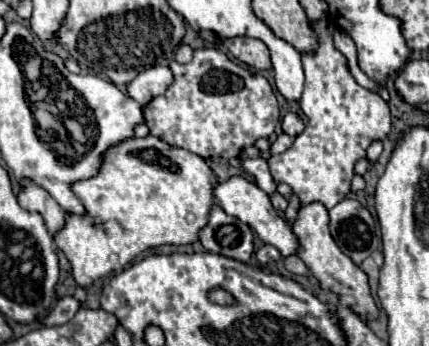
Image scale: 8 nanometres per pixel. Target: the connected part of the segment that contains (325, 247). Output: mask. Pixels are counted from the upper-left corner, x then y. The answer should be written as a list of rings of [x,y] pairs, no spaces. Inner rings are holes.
[[[313,202],[313,204],[305,204],[299,208],[297,212],[297,218],[293,222],[293,232],[297,234],[299,242],[301,242],[301,248],[299,248],[299,258],[311,268],[313,276],[321,282],[323,288],[339,294],[341,298],[347,298],[347,300],[355,300],[353,304],[353,310],[361,316],[367,318],[367,322],[375,320],[377,318],[377,308],[375,308],[375,302],[371,298],[371,292],[369,292],[369,284],[367,284],[367,276],[365,272],[353,264],[353,260],[349,256],[345,256],[339,246],[335,244],[335,240],[331,238],[331,232],[329,232],[329,214],[327,214],[327,208],[321,204],[321,202]]]

